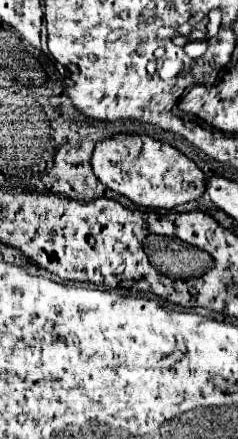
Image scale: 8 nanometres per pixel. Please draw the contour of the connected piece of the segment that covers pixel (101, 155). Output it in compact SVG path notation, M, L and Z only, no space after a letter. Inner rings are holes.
M118 134L96 144L92 168L96 178L108 190L114 190L146 208L174 208L198 200L206 190L206 178L190 158L150 136Z

